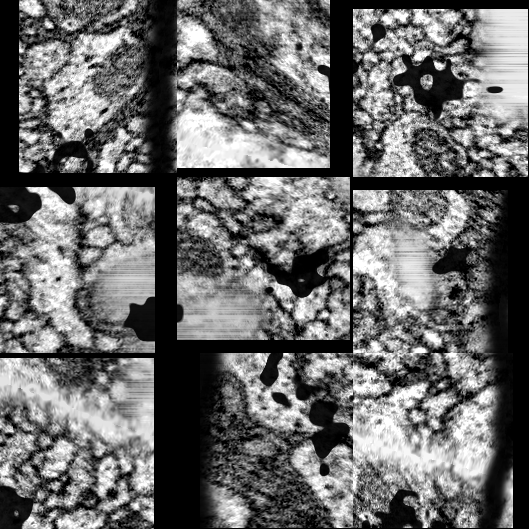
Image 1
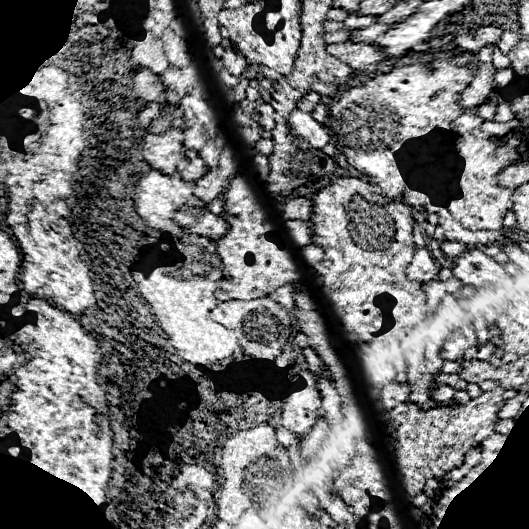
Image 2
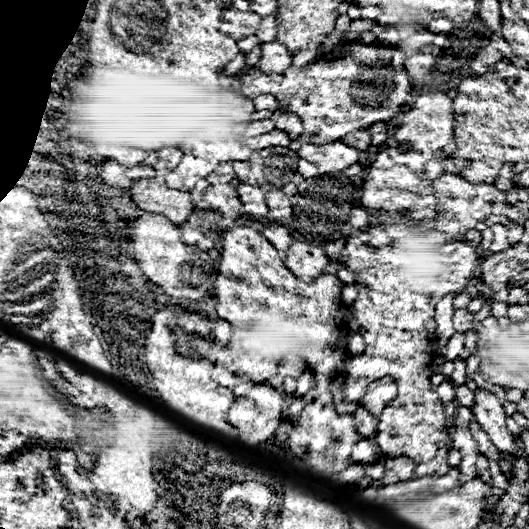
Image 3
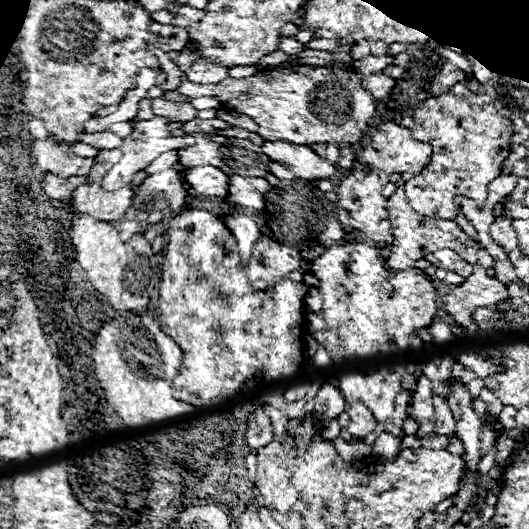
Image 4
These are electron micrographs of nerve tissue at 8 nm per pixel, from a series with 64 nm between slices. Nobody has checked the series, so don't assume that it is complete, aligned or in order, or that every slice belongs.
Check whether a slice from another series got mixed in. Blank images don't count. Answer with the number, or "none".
none

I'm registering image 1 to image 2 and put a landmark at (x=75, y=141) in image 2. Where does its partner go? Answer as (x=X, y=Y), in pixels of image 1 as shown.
(x=304, y=82)

